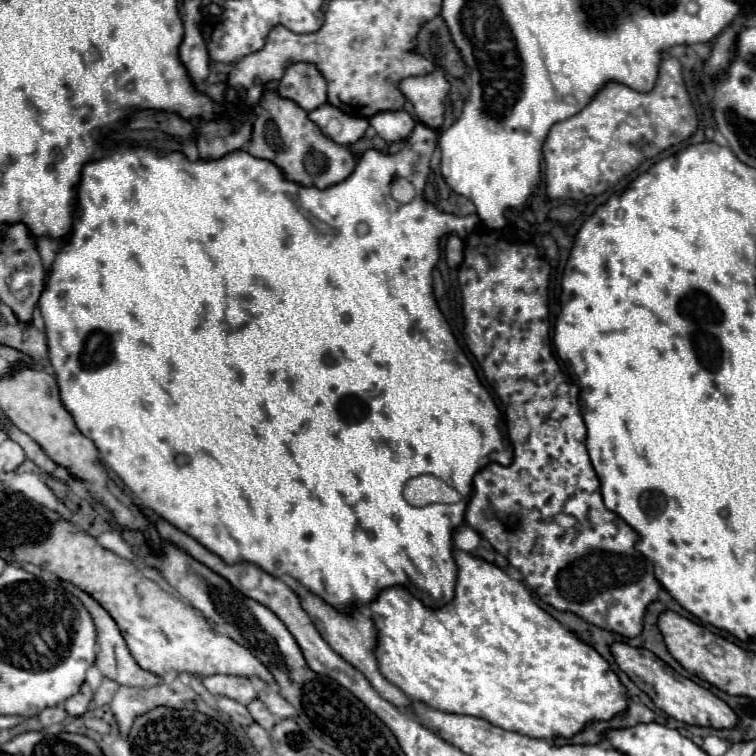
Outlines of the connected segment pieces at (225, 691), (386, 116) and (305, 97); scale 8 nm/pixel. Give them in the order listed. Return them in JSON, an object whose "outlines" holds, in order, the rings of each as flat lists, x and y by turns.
{"outlines":[[[208,676,208,678,202,678,204,686,208,688,210,694,214,696,226,696,226,698,232,698,244,706,250,704,250,700,256,700,258,698,258,692,256,688,250,684,248,678,240,678,240,676]],[[404,110,378,112,370,118,370,124,378,132,378,136,384,138,386,142,400,142,400,140,408,138,416,126,414,118]],[[292,64,282,76,276,92,284,98,294,100,304,110,312,112,328,102,326,98,326,80,320,76,314,64]]]}

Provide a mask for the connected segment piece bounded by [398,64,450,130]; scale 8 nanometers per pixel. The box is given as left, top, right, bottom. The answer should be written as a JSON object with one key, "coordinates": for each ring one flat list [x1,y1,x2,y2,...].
{"coordinates":[[436,64,432,76,410,76,398,82,398,90,414,104,416,116,426,126,438,130,444,124,444,108,450,94,450,82,444,68]]}

